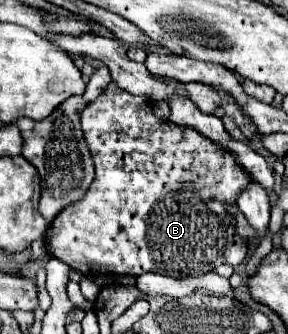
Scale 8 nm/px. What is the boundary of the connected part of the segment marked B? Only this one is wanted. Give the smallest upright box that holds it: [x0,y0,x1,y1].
[45,83,251,279]

